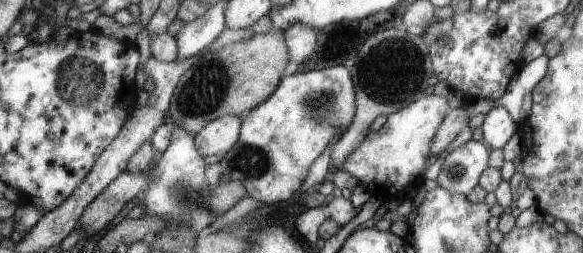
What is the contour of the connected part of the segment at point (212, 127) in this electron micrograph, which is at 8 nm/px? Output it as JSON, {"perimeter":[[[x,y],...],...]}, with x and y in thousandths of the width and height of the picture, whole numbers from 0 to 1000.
{"perimeter":[[[384,455],[358,482],[334,530],[334,573],[348,617],[383,617],[408,561],[415,498],[412,455]]]}

